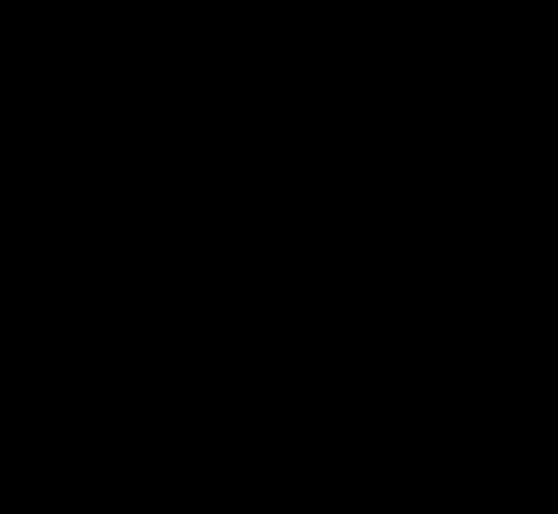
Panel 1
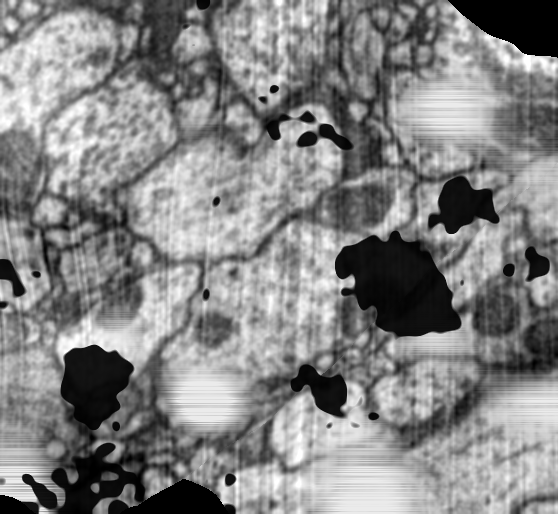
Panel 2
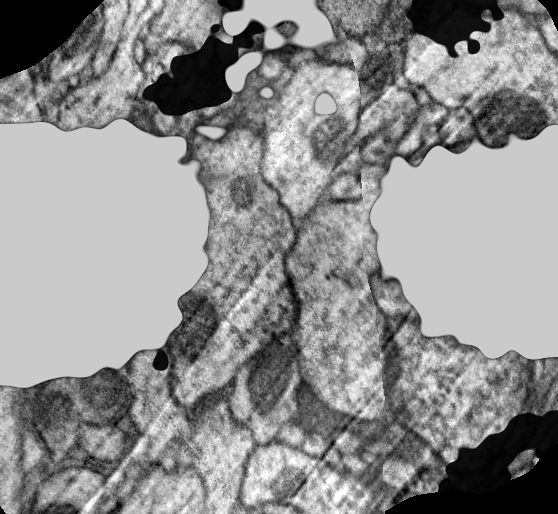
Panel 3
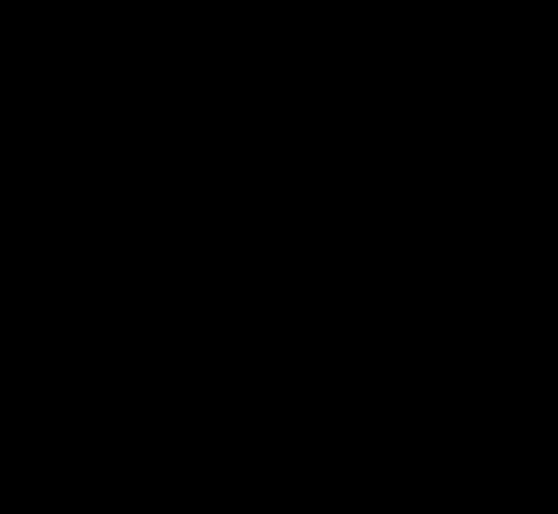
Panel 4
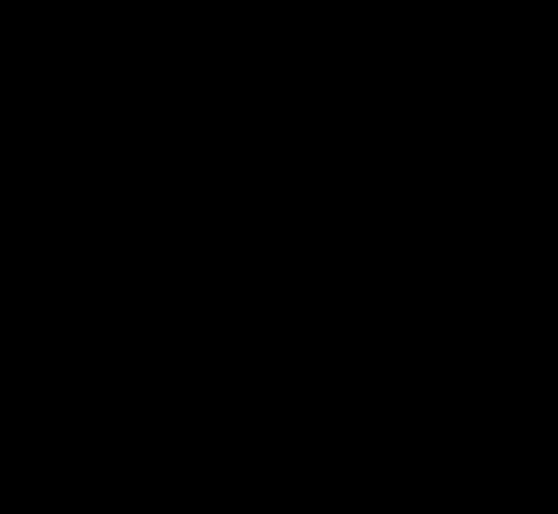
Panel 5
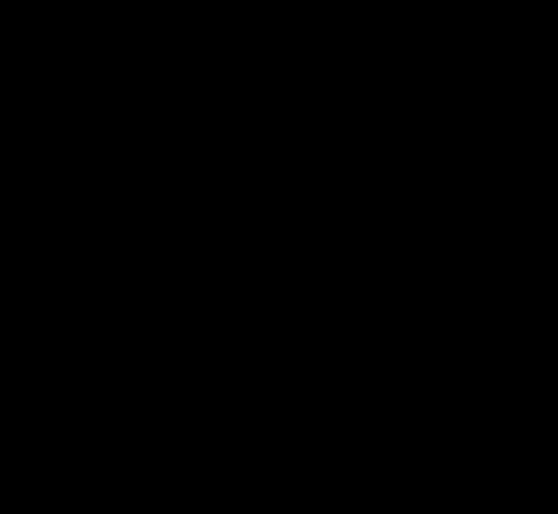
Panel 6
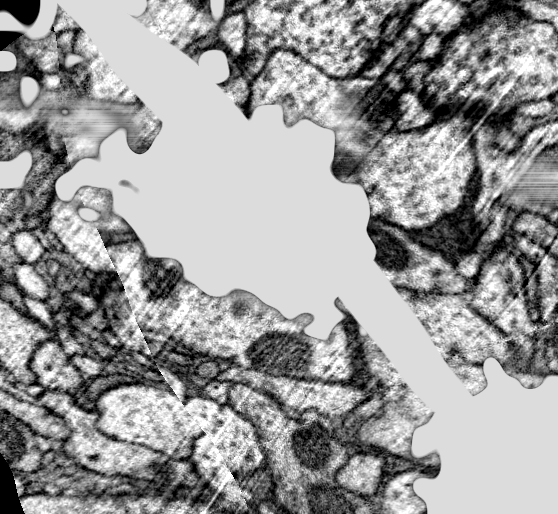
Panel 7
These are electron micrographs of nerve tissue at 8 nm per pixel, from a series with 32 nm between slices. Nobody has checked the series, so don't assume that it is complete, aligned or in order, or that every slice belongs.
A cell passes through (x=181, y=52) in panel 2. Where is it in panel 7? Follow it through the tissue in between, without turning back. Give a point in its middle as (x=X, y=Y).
(x=437, y=14)

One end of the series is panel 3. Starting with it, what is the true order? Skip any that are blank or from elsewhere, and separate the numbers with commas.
3, 2, 7

